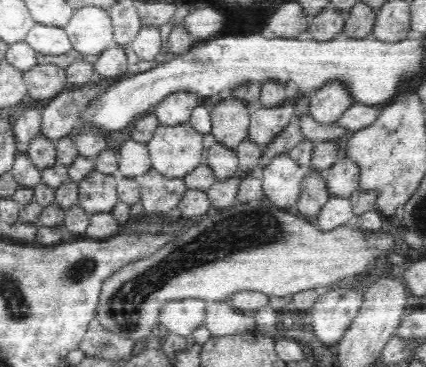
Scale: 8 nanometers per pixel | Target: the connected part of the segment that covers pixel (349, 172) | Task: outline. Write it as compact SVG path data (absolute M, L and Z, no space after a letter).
M348 157L339 159L332 167L321 171L321 175L326 181L330 196L349 198L360 190L360 167Z

